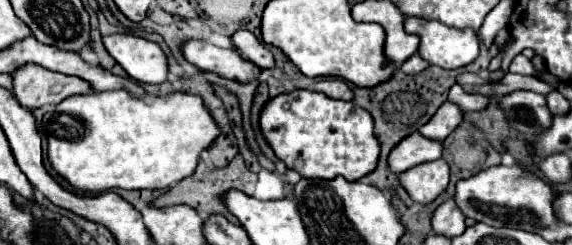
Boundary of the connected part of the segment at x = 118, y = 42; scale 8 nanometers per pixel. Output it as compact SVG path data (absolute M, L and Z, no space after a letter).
M111 34L103 36L103 44L133 80L149 84L167 80L167 58L155 42L131 34Z

